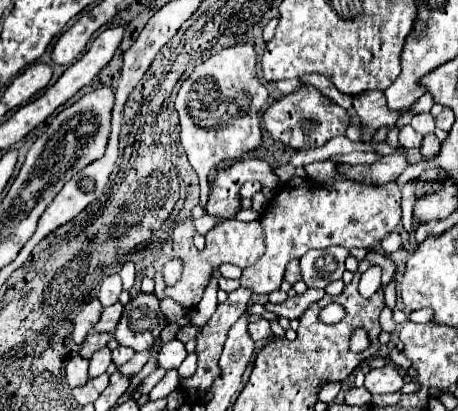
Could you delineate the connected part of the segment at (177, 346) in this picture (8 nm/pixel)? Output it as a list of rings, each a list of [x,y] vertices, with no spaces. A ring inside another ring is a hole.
[[[172,340],[172,342],[162,346],[162,350],[158,354],[158,362],[160,362],[160,366],[164,370],[176,370],[184,362],[186,354],[188,352],[186,352],[184,344],[180,340]]]

